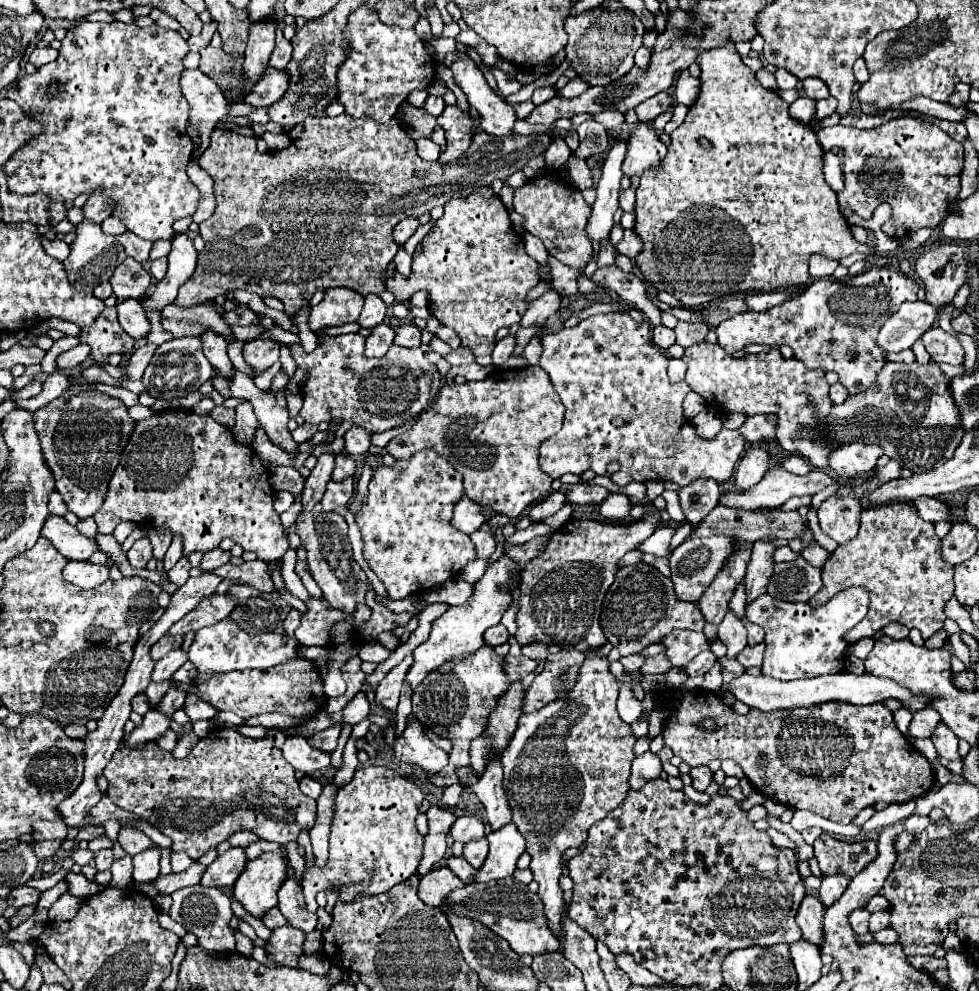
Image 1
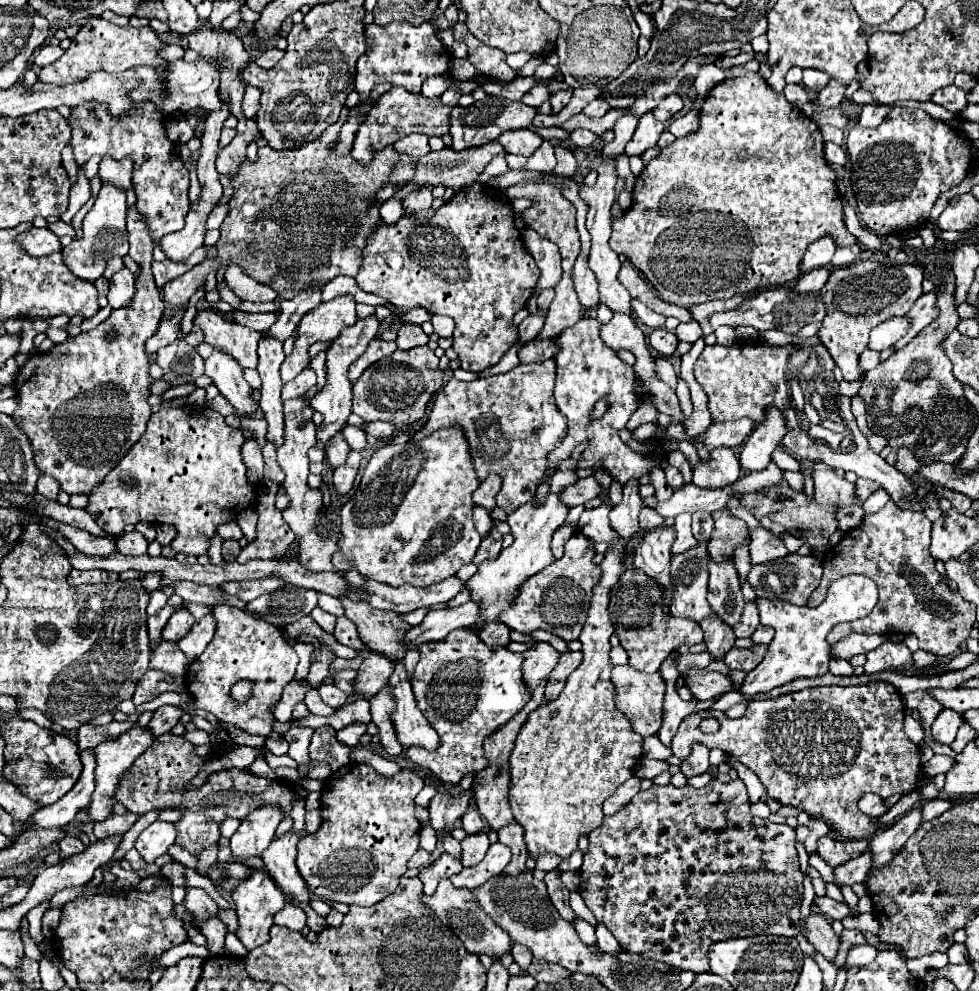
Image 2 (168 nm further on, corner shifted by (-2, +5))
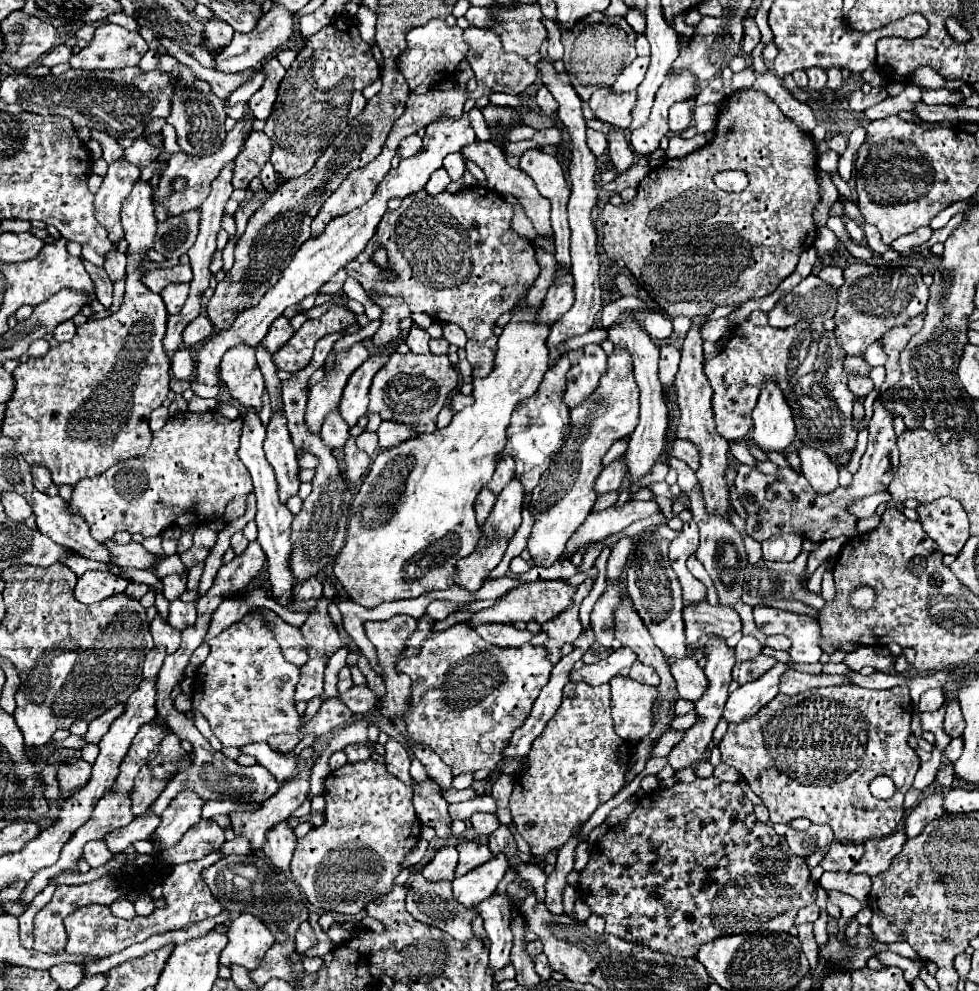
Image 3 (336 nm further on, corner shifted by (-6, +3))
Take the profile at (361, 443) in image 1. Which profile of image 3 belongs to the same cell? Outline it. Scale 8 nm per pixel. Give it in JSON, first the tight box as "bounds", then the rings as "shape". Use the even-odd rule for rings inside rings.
{"bounds":[376,421,418,449],"shape":[[[382,421],[382,425],[378,427],[376,433],[378,433],[380,449],[390,449],[390,447],[400,445],[402,441],[418,435],[410,427],[406,427],[404,423],[396,423],[396,421]]]}

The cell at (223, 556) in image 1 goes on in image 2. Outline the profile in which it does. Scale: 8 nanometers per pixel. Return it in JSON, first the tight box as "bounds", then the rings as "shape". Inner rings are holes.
{"bounds":[222,539,240,561],"shape":[[[228,539],[222,545],[222,557],[224,561],[236,561],[236,557],[240,555],[240,543],[236,539]]]}

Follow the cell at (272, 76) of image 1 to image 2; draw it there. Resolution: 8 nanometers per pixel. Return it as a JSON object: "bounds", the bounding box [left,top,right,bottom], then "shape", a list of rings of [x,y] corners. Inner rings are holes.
{"bounds":[242,87,260,119],"shape":[[[246,87],[244,99],[242,99],[244,119],[252,119],[258,109],[260,109],[260,89],[258,87]]]}

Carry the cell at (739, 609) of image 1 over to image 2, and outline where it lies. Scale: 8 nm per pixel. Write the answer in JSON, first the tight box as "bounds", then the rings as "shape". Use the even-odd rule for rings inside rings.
{"bounds":[734,543,752,581],"shape":[[[742,543],[734,549],[734,565],[738,565],[738,573],[742,577],[742,581],[746,579],[746,573],[750,571],[752,563],[750,563],[750,553],[748,553],[748,543]]]}

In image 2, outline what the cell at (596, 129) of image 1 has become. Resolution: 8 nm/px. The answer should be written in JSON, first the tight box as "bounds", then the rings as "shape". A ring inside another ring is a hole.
{"bounds":[584,99,610,117],"shape":[[[594,99],[592,103],[588,103],[584,107],[584,115],[588,115],[588,117],[602,117],[608,111],[610,111],[610,105],[606,101],[602,101],[602,99]]]}

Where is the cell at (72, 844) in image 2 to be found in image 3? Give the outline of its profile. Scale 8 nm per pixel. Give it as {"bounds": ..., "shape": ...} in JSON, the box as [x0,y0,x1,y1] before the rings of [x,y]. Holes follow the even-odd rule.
{"bounds":[82,841,112,867],"shape":[[[90,841],[90,843],[86,843],[82,857],[86,859],[86,863],[90,867],[100,867],[100,865],[104,865],[112,857],[112,853],[104,845],[104,841]]]}

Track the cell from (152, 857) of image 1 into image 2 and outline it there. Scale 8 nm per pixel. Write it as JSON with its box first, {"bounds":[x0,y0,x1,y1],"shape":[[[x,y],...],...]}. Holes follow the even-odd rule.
{"bounds":[134,821,176,863],"shape":[[[156,821],[156,823],[152,823],[150,827],[146,827],[140,833],[134,847],[144,857],[146,863],[154,863],[156,857],[160,857],[160,855],[164,855],[168,851],[168,847],[174,843],[174,839],[176,839],[174,823]]]}

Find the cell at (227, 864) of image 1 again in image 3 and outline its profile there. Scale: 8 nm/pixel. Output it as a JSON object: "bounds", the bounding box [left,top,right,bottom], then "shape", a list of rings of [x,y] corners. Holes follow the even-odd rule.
{"bounds":[230,769,310,851],"shape":[[[308,769],[296,773],[284,787],[278,789],[276,795],[266,799],[266,803],[260,803],[256,811],[230,813],[234,833],[238,837],[246,837],[252,851],[262,849],[266,843],[266,831],[286,821],[306,799],[310,791],[308,777],[310,777]]]}

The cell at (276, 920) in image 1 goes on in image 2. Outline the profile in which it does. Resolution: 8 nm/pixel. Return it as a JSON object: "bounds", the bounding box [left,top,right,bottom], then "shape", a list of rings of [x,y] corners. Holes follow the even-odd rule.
{"bounds":[274,905,306,931],"shape":[[[286,905],[282,911],[276,913],[274,921],[282,927],[288,927],[292,931],[302,931],[302,927],[306,927],[306,913],[294,905]]]}

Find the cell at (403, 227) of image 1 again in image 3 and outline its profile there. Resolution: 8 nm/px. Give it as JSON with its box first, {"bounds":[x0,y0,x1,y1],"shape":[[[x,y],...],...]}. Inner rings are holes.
{"bounds":[424,169,450,195],"shape":[[[438,169],[438,171],[434,171],[434,173],[432,173],[432,177],[430,177],[430,181],[426,183],[426,187],[424,187],[424,189],[426,189],[426,193],[428,193],[428,195],[436,195],[436,193],[446,191],[448,183],[450,183],[450,177],[448,177],[446,169]]]}

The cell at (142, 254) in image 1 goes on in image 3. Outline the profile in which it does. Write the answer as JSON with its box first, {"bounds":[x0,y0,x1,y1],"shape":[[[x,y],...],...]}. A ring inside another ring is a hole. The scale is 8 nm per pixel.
{"bounds":[2,181,170,485],"shape":[[[138,181],[122,205],[122,227],[128,241],[128,273],[126,295],[120,311],[106,319],[90,319],[78,327],[72,341],[52,347],[44,357],[30,357],[12,373],[16,389],[6,407],[2,433],[18,437],[18,453],[30,465],[48,467],[54,485],[74,485],[84,477],[96,477],[118,461],[144,455],[150,447],[152,431],[148,427],[148,417],[170,393],[170,359],[162,349],[168,311],[162,303],[162,295],[150,291],[140,279],[144,273],[140,267],[148,261],[146,251],[154,245],[156,225],[158,221],[154,217],[150,185]]]}

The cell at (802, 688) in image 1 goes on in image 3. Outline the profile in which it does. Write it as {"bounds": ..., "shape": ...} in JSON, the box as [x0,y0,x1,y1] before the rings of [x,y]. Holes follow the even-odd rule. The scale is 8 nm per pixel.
{"bounds":[670,657,708,701],"shape":[[[692,657],[672,661],[670,673],[676,681],[676,689],[678,689],[678,695],[682,699],[698,701],[702,697],[702,691],[706,691],[708,679],[704,675],[704,669]]]}

